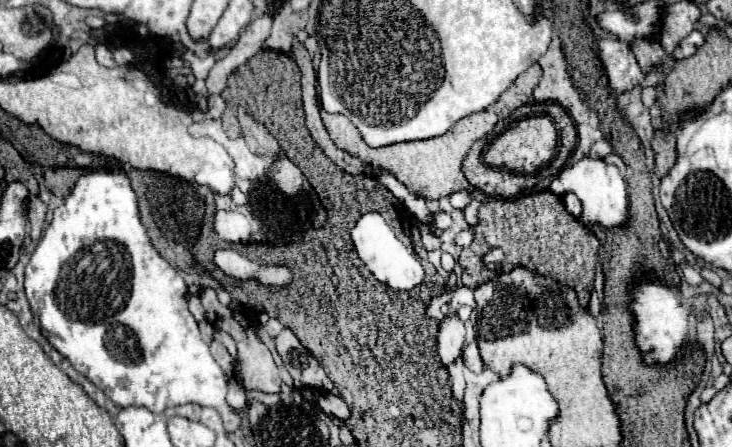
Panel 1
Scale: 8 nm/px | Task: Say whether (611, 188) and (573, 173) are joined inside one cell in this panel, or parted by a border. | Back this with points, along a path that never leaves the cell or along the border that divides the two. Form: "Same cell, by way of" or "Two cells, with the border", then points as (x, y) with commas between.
Same cell, by way of (592, 187)

